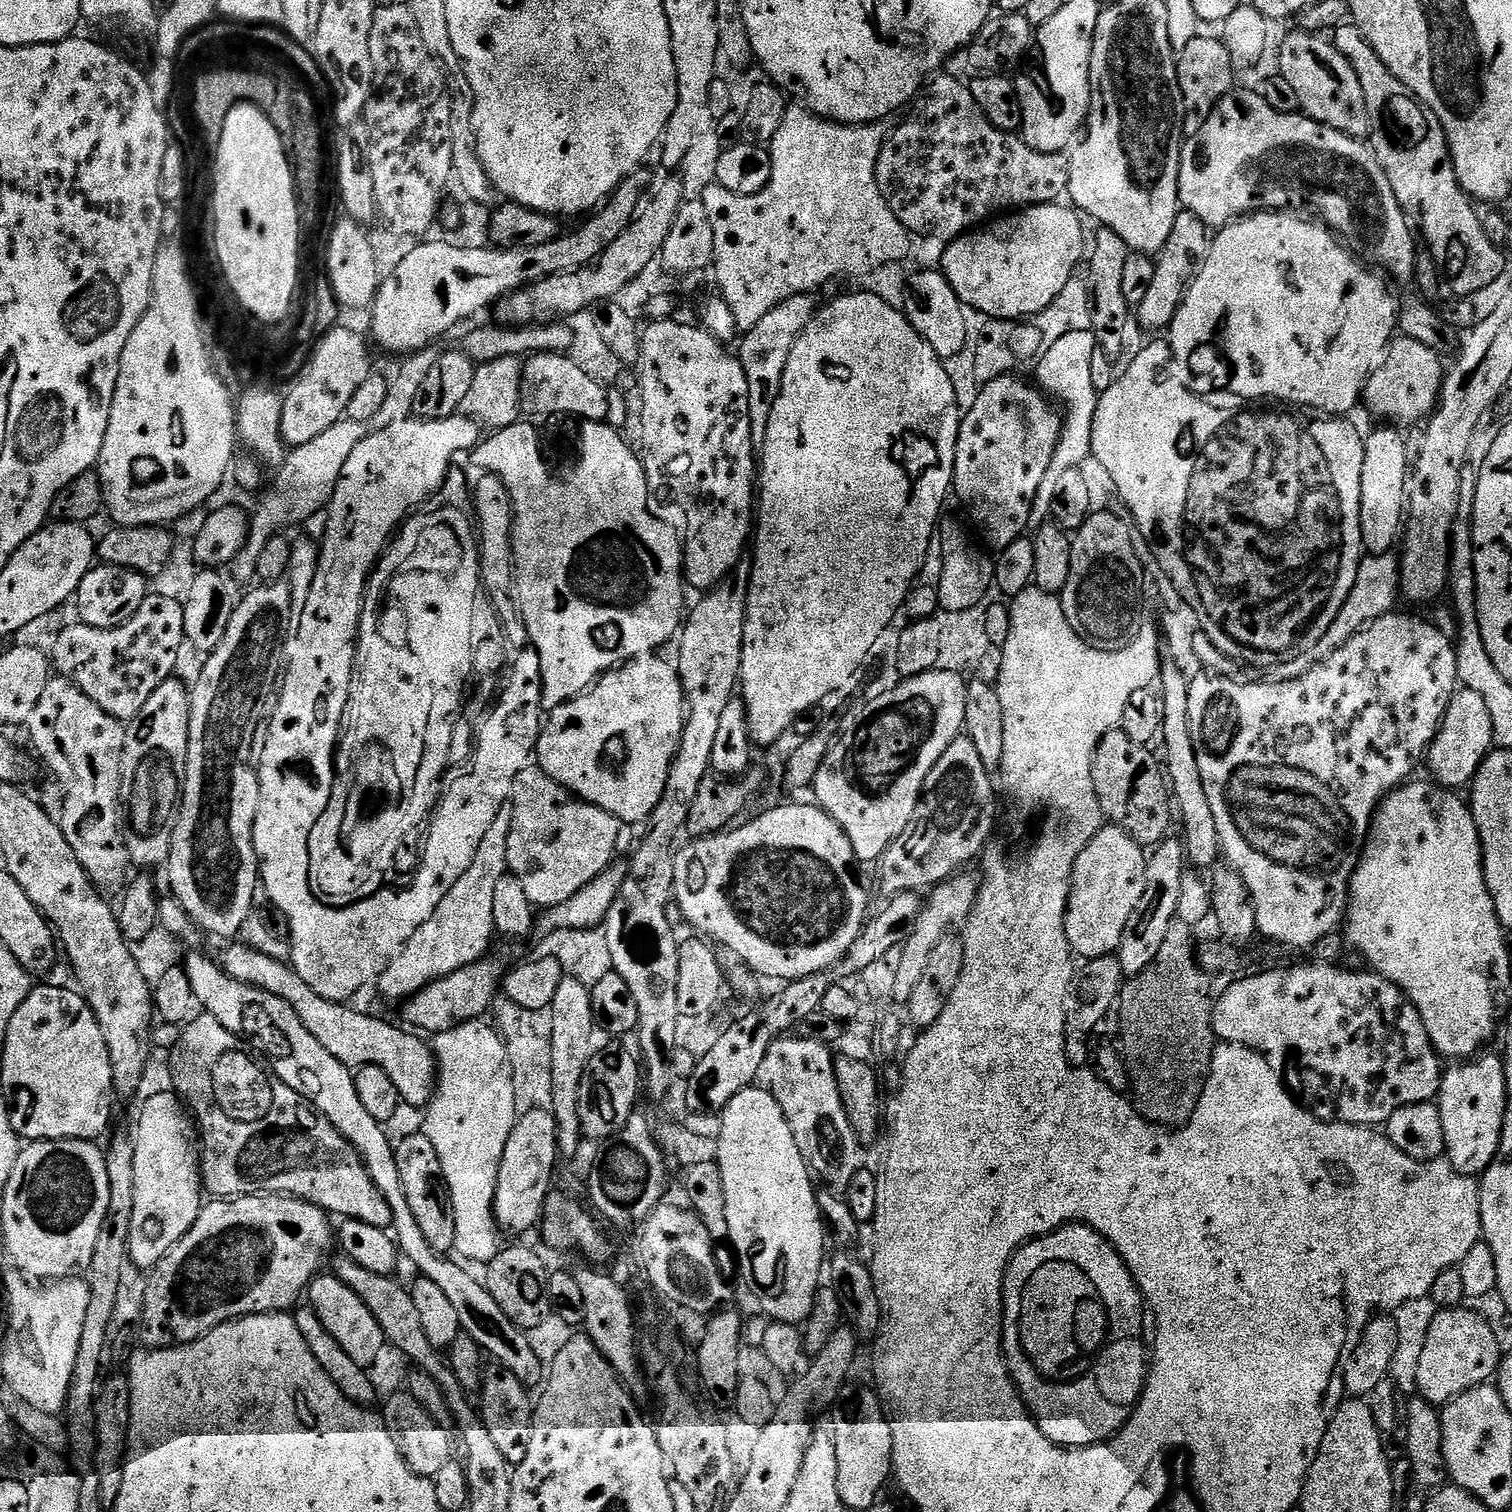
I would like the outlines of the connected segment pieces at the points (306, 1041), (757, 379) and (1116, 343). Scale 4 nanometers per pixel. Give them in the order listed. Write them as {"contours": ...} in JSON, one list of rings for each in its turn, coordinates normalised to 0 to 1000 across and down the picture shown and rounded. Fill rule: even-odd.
{"contours":[[[[127,630],[124,632],[124,636],[121,636],[120,638],[120,640],[124,644],[126,652],[128,653],[128,656],[130,659],[133,667],[137,671],[144,673],[144,676],[147,676],[147,679],[149,679],[149,681],[152,681],[155,685],[159,686],[165,694],[170,693],[173,696],[173,697],[171,696],[173,699],[177,698],[178,702],[177,701],[177,703],[181,711],[187,717],[192,718],[192,721],[202,725],[235,758],[235,761],[241,767],[241,770],[243,772],[247,784],[250,784],[253,792],[255,792],[255,795],[258,798],[259,801],[259,814],[261,815],[261,819],[267,833],[268,834],[271,833],[278,841],[276,842],[280,846],[287,848],[287,851],[290,851],[292,856],[295,856],[296,860],[300,863],[300,866],[303,869],[303,874],[306,883],[310,884],[322,896],[323,894],[327,901],[335,903],[335,906],[339,907],[347,917],[353,917],[352,915],[354,915],[356,916],[358,913],[358,907],[357,910],[357,897],[354,895],[354,890],[349,887],[350,882],[342,877],[333,868],[332,864],[329,864],[329,861],[327,861],[327,858],[323,856],[322,851],[318,847],[317,849],[306,839],[306,837],[308,838],[306,835],[304,835],[305,837],[301,836],[300,834],[296,833],[299,832],[288,828],[284,824],[284,821],[282,821],[282,816],[279,816],[279,811],[276,811],[276,806],[274,806],[274,800],[271,800],[271,795],[269,794],[269,787],[266,784],[266,779],[263,776],[263,771],[262,771],[262,761],[260,755],[257,755],[257,751],[254,749],[255,748],[255,744],[250,743],[247,739],[245,739],[245,736],[241,733],[239,729],[237,728],[233,707],[230,706],[226,702],[224,702],[224,700],[221,700],[221,697],[218,697],[218,694],[216,694],[216,692],[213,692],[213,689],[210,689],[210,687],[208,687],[208,684],[205,684],[205,681],[202,681],[202,679],[200,679],[200,673],[197,673],[197,671],[194,671],[194,668],[191,664],[187,663],[187,660],[184,660],[173,653],[157,649],[151,643],[148,642],[147,640],[141,633],[140,635],[138,632],[132,632],[131,630]]],[[[539,195],[523,196],[520,200],[512,202],[501,216],[491,220],[492,226],[489,228],[488,237],[493,245],[493,253],[496,255],[496,276],[497,277],[498,289],[505,289],[508,284],[509,274],[512,271],[512,266],[515,266],[515,261],[517,258],[517,250],[520,245],[520,239],[522,237],[522,231],[525,231],[525,226],[533,218],[533,216],[541,206]]],[[[731,150],[727,151],[725,159],[722,159],[720,172],[720,194],[722,198],[722,216],[725,220],[727,229],[730,230],[735,237],[739,236],[740,233],[744,232],[742,218],[747,212],[747,202],[742,194],[742,181],[744,181],[745,172],[747,167],[741,156]],[[722,167],[722,170],[722,169]]]]}

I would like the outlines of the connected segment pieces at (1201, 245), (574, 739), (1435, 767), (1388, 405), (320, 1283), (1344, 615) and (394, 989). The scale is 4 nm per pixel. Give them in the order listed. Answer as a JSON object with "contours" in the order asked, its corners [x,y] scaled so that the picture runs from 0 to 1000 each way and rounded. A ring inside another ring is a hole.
{"contours":[[[[781,139],[776,144],[776,152],[774,152],[771,163],[764,170],[765,178],[763,184],[761,185],[761,192],[753,202],[753,212],[757,218],[772,218],[774,215],[783,196],[786,194],[786,190],[788,188],[788,185],[798,173],[800,161],[800,152],[795,147],[795,144],[792,144],[789,140]]],[[[429,433],[423,434],[421,437],[417,437],[415,438],[410,440],[409,442],[406,442],[405,444],[400,445],[386,460],[376,463],[374,466],[365,470],[362,474],[361,478],[357,482],[357,487],[354,491],[353,498],[354,505],[364,516],[376,522],[379,526],[387,529],[389,532],[396,533],[403,538],[406,538],[407,542],[415,546],[421,546],[423,542],[423,544],[428,543],[429,540],[431,539],[433,533],[435,533],[435,530],[438,528],[438,522],[440,520],[440,515],[443,512],[444,505],[447,503],[447,498],[450,496],[450,491],[452,488],[454,481],[454,461],[452,454],[450,450],[450,445],[445,440],[444,442],[440,437],[436,437],[435,435],[436,433]]],[[[966,454],[958,465],[955,476],[947,489],[943,498],[943,506],[947,510],[946,515],[953,521],[966,522],[966,521],[973,519],[976,515],[980,504],[988,495],[988,478],[985,469],[976,456]]],[[[931,224],[921,224],[914,240],[908,243],[907,249],[902,253],[901,267],[905,267],[905,271],[915,277],[913,278],[923,282],[944,278],[952,266],[952,257],[956,248],[956,244],[952,244],[952,238],[953,233],[940,226]]],[[[220,843],[210,844],[204,849],[202,857],[203,859],[206,859],[205,864],[209,868],[218,883],[223,886],[224,890],[226,890],[226,893],[238,903],[246,903],[252,896],[251,891],[255,890],[255,886],[251,874],[248,873],[247,869],[243,866],[242,862],[239,861],[239,858]]],[[[923,364],[913,365],[903,367],[899,373],[898,380],[896,384],[896,388],[893,394],[888,399],[885,408],[875,419],[872,425],[869,427],[859,431],[856,434],[849,437],[840,437],[833,447],[834,450],[837,452],[845,452],[845,451],[854,450],[861,446],[865,445],[869,440],[873,439],[882,431],[888,428],[893,422],[900,417],[907,410],[915,407],[923,401],[923,397],[926,396],[926,372],[925,367]]],[[[333,534],[327,541],[324,549],[321,549],[321,554],[316,559],[316,565],[313,565],[313,570],[311,570],[311,575],[300,583],[300,589],[292,594],[290,602],[280,612],[275,616],[274,620],[255,639],[251,645],[250,654],[257,661],[267,662],[275,656],[284,652],[288,648],[295,647],[308,639],[321,634],[323,624],[327,620],[327,588],[329,587],[329,581],[336,577],[335,560],[337,554],[339,546],[338,534]]]]}

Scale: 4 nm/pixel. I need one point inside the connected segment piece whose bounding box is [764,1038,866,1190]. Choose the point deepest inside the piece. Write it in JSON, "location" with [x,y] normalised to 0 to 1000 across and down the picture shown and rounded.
{"location":[531,715]}

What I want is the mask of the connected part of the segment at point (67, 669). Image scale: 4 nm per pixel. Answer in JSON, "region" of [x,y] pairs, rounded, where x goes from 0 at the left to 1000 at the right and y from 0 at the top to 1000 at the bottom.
{"region":[[[98,393],[91,405],[82,413],[78,413],[77,415],[65,416],[62,414],[57,413],[54,411],[50,413],[46,412],[38,422],[37,425],[33,429],[33,437],[40,448],[47,450],[48,452],[54,456],[58,460],[65,467],[67,467],[67,470],[70,470],[70,472],[73,472],[77,476],[80,478],[87,478],[90,476],[91,472],[94,472],[94,467],[97,467],[97,464],[99,464],[99,459],[102,459],[102,456],[104,456],[104,454],[107,454],[107,451],[114,449],[116,438],[119,437],[119,428],[122,428],[123,421],[122,420],[122,399],[115,395],[107,395],[104,393]]]}

